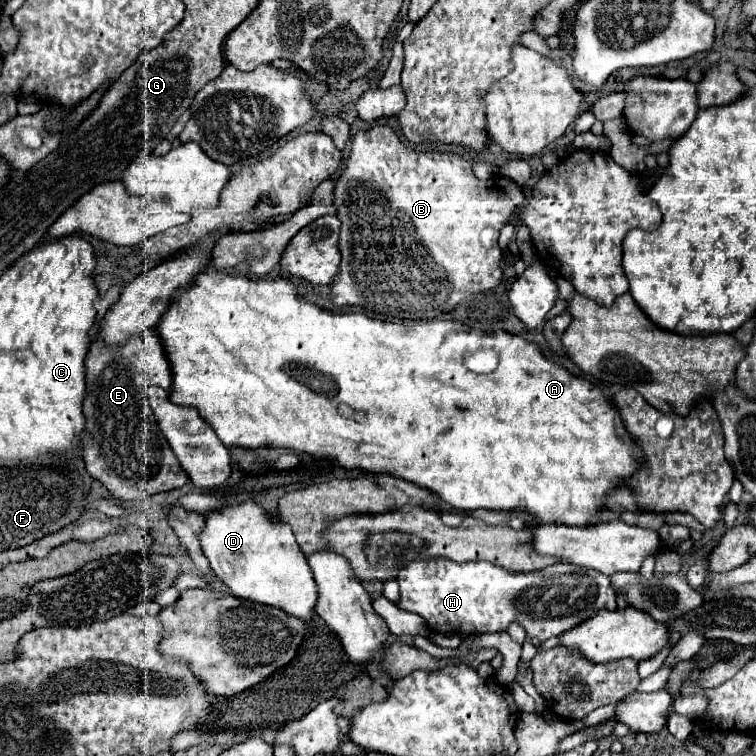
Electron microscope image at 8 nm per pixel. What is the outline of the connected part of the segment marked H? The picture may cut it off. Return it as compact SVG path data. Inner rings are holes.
M434 557L434 559L428 559L428 561L412 561L408 563L396 577L398 585L400 585L400 601L396 603L400 609L404 611L410 611L410 613L416 613L420 615L428 627L434 631L434 633L458 633L458 635L474 635L474 633L500 633L500 631L506 631L508 625L512 621L518 621L524 629L526 629L526 635L532 637L532 639L540 639L540 641L546 641L554 635L560 635L564 631L570 631L574 629L576 625L580 625L582 621L594 617L594 613L598 613L600 609L608 609L608 611L614 611L618 609L616 607L616 591L612 589L612 583L610 583L610 577L606 577L604 573L596 573L594 569L586 569L586 567L580 567L580 565L572 565L572 563L558 563L558 565L552 565L550 569L542 569L542 571L530 571L530 573L510 573L502 567L496 567L496 565L490 565L488 561L468 561L468 563L456 563L456 561L450 561L446 557Z

